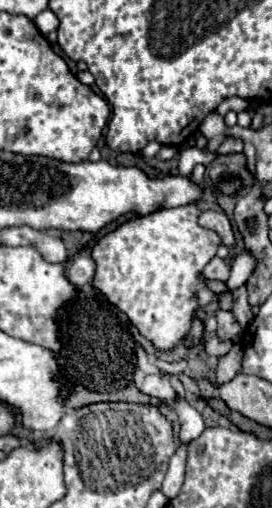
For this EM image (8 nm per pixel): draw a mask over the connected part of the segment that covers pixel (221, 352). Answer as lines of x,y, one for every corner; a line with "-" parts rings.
213,336
207,344
207,352
213,356
225,356
231,350
233,342
231,340
219,340
219,336

